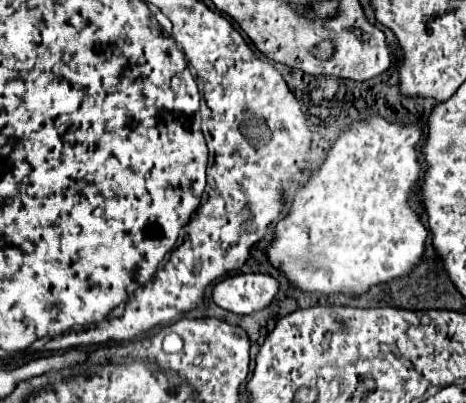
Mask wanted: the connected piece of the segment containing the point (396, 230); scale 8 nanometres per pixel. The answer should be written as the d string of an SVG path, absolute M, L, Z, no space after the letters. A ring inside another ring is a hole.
M383 117L353 123L351 129L335 141L319 171L295 193L289 215L277 223L275 239L267 249L271 265L283 271L295 287L327 295L337 291L361 295L369 291L371 285L407 275L419 263L427 239L427 229L421 225L419 215L407 205L421 171L415 151L419 137L421 129L415 123L389 123Z

